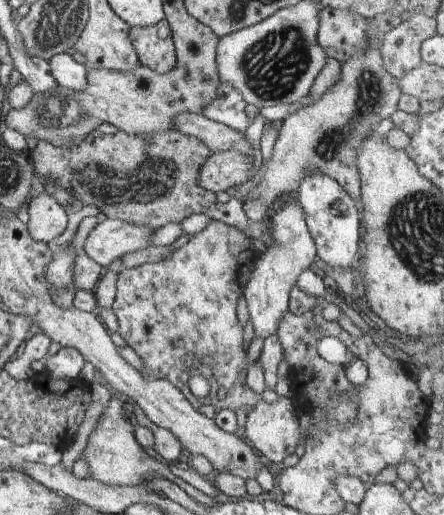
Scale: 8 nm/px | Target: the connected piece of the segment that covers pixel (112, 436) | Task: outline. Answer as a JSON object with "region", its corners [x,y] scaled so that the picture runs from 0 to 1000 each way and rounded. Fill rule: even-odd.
{"region":[[[264,763],[252,765],[248,781],[216,831],[207,835],[198,864],[187,876],[198,915],[205,918],[203,928],[230,936],[234,944],[302,944],[327,938],[333,924],[360,920],[360,924],[383,924],[378,903],[365,893],[351,893],[336,885],[315,862],[306,856],[302,835],[297,831],[302,792],[295,781],[286,779]]]}

